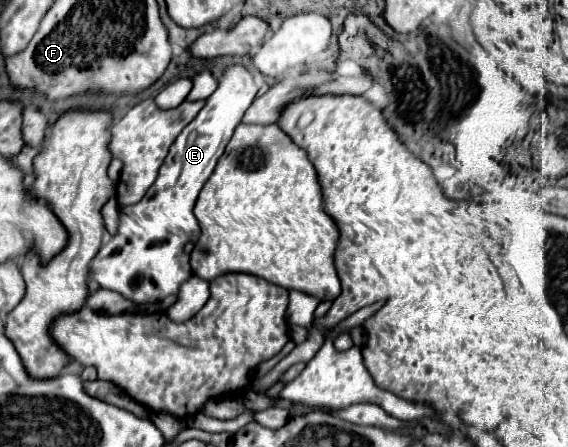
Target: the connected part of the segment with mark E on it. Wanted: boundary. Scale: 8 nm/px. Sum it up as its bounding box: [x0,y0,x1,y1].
[90,66,258,304]

